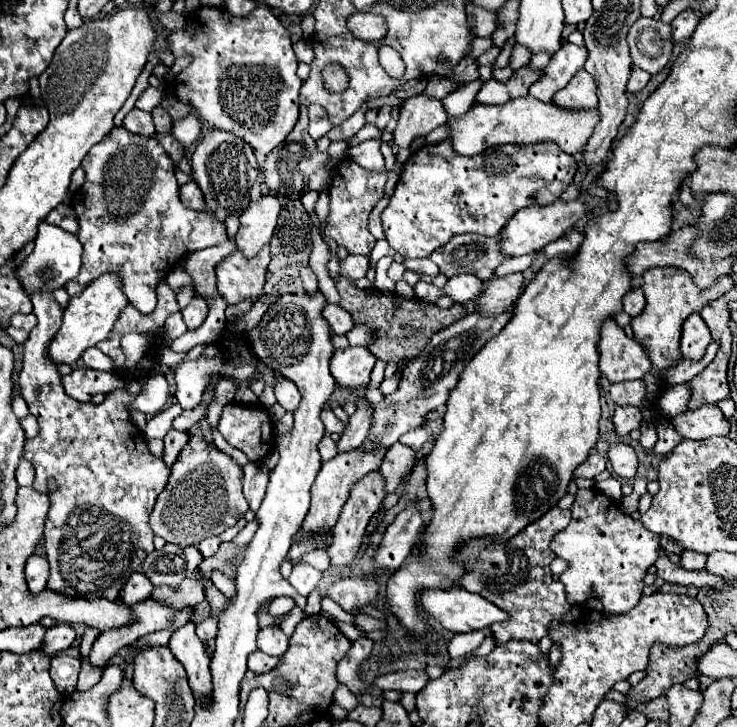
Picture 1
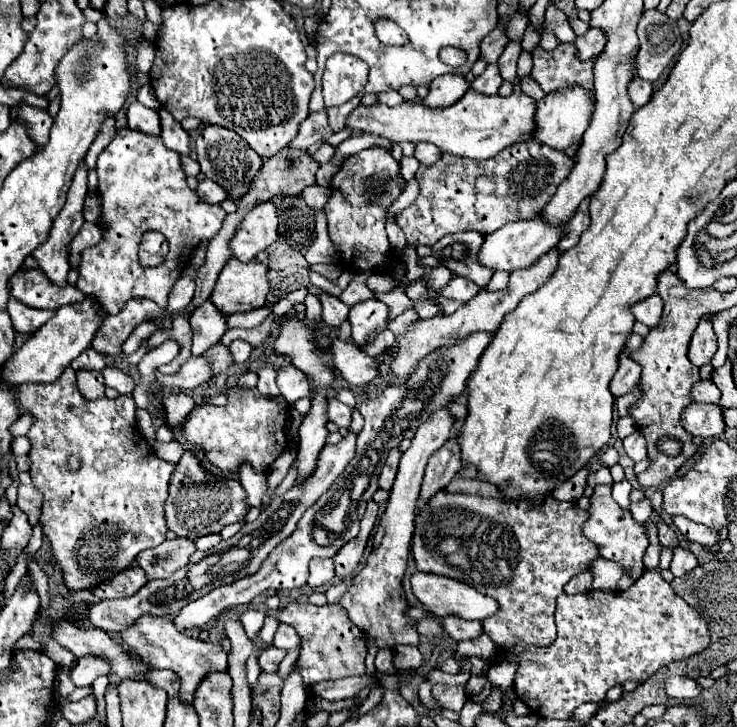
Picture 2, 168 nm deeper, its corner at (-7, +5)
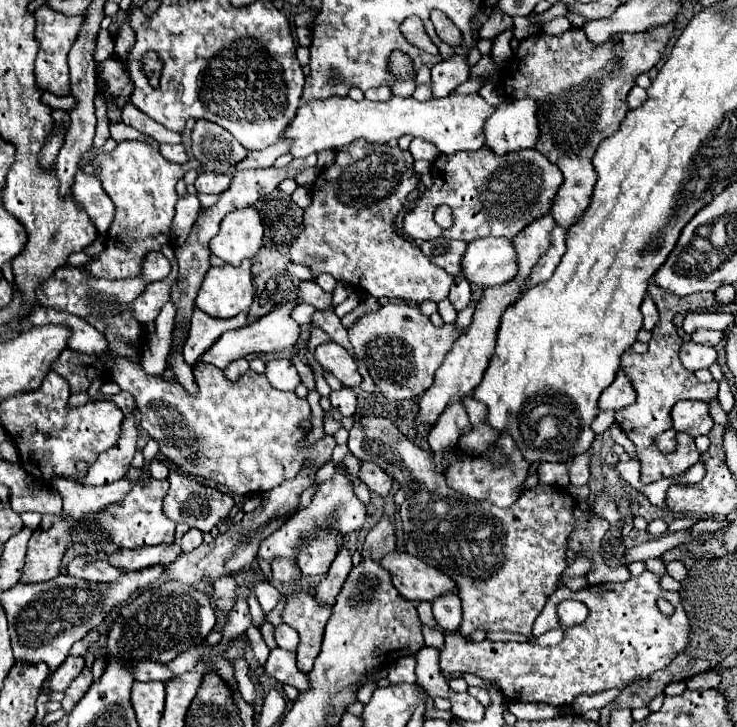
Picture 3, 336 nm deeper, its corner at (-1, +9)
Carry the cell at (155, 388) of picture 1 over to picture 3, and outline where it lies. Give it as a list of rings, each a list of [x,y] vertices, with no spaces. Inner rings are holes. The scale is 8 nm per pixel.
[[[296,301],[286,303],[278,309],[274,309],[272,313],[268,313],[266,317],[256,319],[254,323],[248,323],[248,325],[244,325],[240,329],[234,329],[234,331],[226,331],[206,353],[202,353],[202,357],[198,361],[206,363],[206,365],[214,365],[218,369],[226,369],[228,363],[236,361],[236,359],[242,359],[250,353],[272,353],[272,351],[282,351],[282,349],[294,345],[298,335],[300,335],[298,323],[290,317],[290,311],[292,311],[294,305],[296,305]]]

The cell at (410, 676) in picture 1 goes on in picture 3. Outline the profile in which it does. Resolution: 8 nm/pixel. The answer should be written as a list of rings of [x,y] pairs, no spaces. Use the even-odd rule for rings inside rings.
[[[280,647],[272,649],[268,655],[268,661],[264,663],[264,671],[278,679],[280,683],[288,683],[292,687],[296,687],[298,691],[308,691],[310,689],[310,679],[306,673],[298,671],[296,667],[296,653],[284,651]]]

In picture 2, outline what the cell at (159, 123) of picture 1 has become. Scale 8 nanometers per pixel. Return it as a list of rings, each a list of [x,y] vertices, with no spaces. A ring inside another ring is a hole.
[[[164,109],[158,111],[160,113],[160,119],[162,119],[162,141],[168,149],[176,151],[178,155],[190,155],[190,137],[188,133],[180,127],[180,123],[176,123],[172,119],[170,113],[166,113]]]

